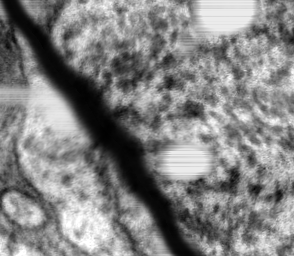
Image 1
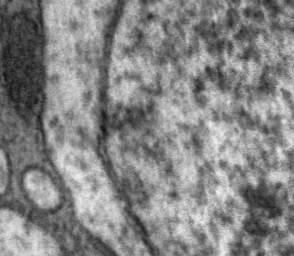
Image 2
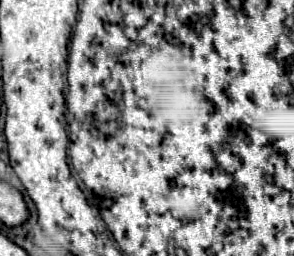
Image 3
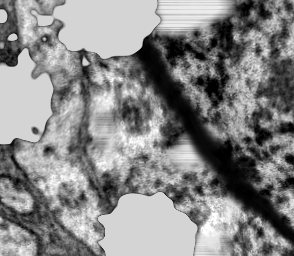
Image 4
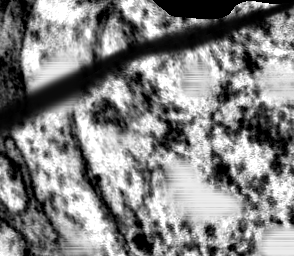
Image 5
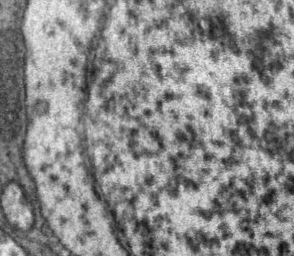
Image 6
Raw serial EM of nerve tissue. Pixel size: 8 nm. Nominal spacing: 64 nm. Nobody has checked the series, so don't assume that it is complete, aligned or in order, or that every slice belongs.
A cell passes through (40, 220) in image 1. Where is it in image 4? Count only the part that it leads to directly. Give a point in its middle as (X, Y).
(14, 195)

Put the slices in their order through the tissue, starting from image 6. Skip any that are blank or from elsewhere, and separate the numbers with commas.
6, 5, 4, 3, 2, 1

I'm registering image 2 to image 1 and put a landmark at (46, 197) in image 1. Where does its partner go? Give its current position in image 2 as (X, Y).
(66, 179)

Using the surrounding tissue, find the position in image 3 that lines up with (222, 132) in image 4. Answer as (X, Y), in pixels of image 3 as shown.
(244, 108)

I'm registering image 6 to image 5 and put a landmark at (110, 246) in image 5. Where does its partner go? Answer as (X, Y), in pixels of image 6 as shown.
(112, 250)

